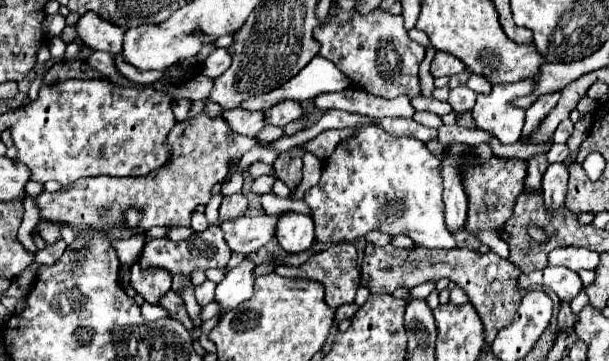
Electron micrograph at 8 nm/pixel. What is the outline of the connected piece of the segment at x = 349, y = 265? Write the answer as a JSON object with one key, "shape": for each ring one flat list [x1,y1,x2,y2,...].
{"shape":[[337,243,313,255,309,259,309,275,303,275,303,267,287,267,287,265,277,265,275,273,281,277,289,277,289,279,313,279,321,283,325,287,325,303,329,307,341,307,345,303,353,303,355,293,359,289,359,277,361,277,357,269,357,253,351,243]]}

